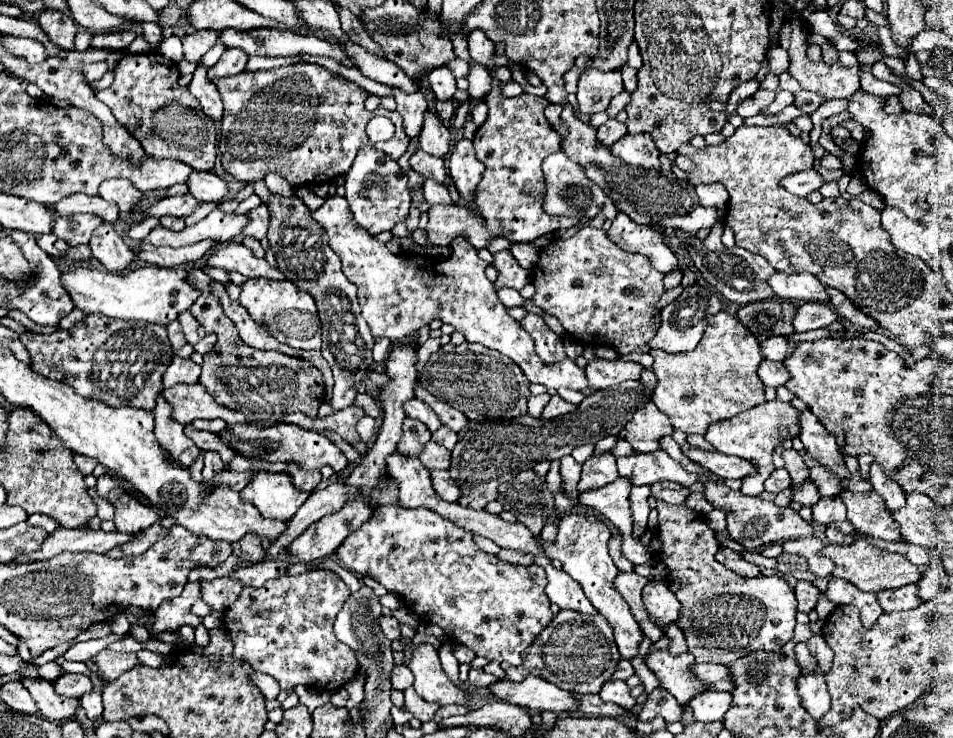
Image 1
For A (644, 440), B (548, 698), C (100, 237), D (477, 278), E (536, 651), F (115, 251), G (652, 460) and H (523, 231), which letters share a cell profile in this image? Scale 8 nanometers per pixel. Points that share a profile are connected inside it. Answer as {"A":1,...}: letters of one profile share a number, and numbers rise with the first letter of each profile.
{"A":1,"B":2,"C":3,"D":4,"E":5,"F":3,"G":6,"H":7}

